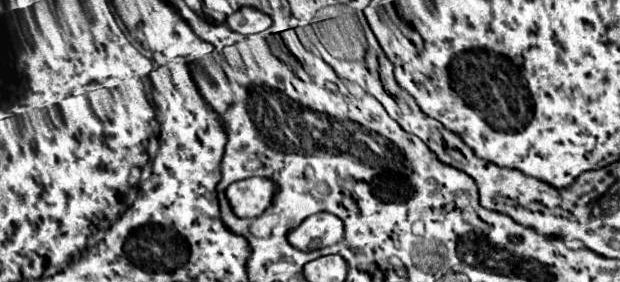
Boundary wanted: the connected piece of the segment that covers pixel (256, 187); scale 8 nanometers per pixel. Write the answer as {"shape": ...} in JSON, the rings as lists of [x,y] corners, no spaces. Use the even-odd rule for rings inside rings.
{"shape":[[[264,177],[236,181],[226,189],[228,203],[234,215],[240,219],[254,219],[262,215],[264,209],[272,203],[272,193],[276,193],[276,185]]]}

